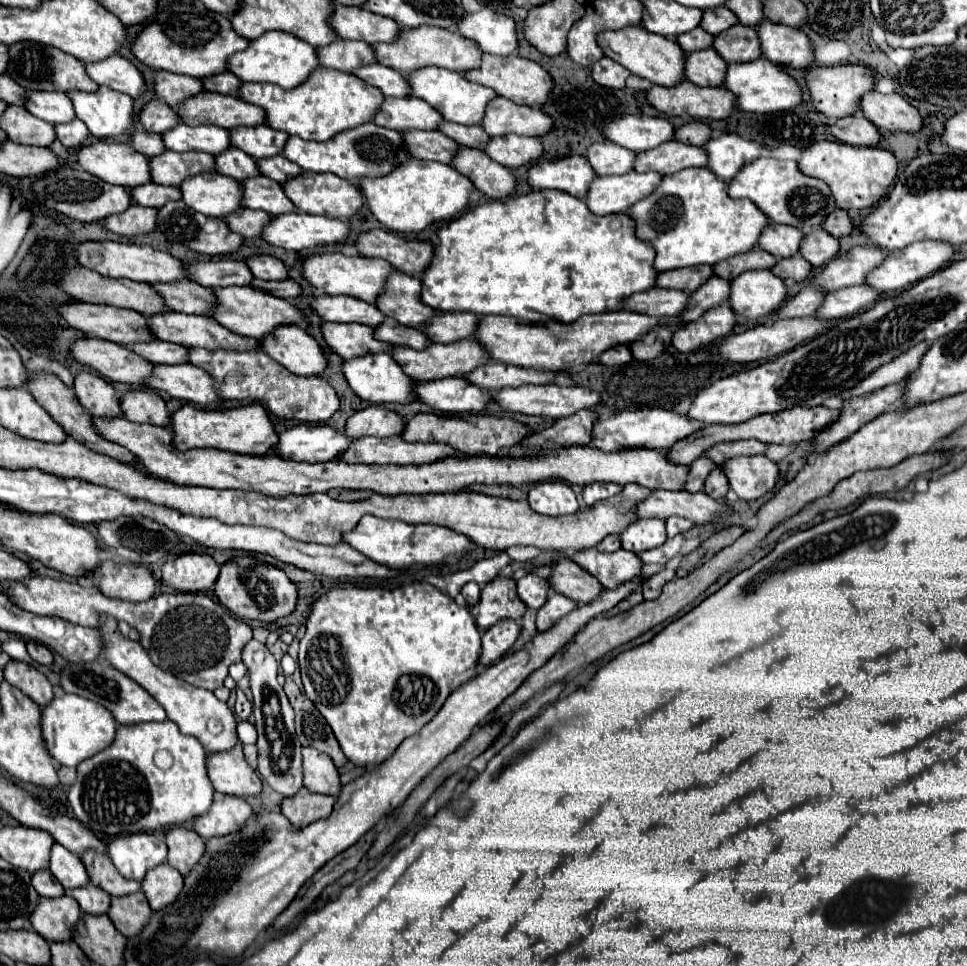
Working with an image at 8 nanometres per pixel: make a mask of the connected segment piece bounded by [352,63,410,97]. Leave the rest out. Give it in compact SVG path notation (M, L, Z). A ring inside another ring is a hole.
M372 63L370 67L358 67L352 71L352 75L360 77L362 81L366 81L368 85L376 87L382 91L384 97L408 97L408 83L402 77L402 73L384 67L380 63Z

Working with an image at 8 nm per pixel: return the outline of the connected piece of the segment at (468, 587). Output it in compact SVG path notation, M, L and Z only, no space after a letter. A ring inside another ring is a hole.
M466 583L460 593L462 593L462 597L466 599L468 605L476 605L478 599L480 599L480 587L476 583Z

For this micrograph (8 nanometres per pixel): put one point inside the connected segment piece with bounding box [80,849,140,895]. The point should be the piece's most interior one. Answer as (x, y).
(102, 874)

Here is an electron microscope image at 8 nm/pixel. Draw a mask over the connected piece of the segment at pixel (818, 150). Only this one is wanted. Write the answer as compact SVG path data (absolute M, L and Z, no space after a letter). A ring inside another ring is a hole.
M820 141L802 149L798 169L808 177L816 177L828 183L840 209L866 209L886 197L894 183L898 161L890 151L882 147L854 147L834 141Z

